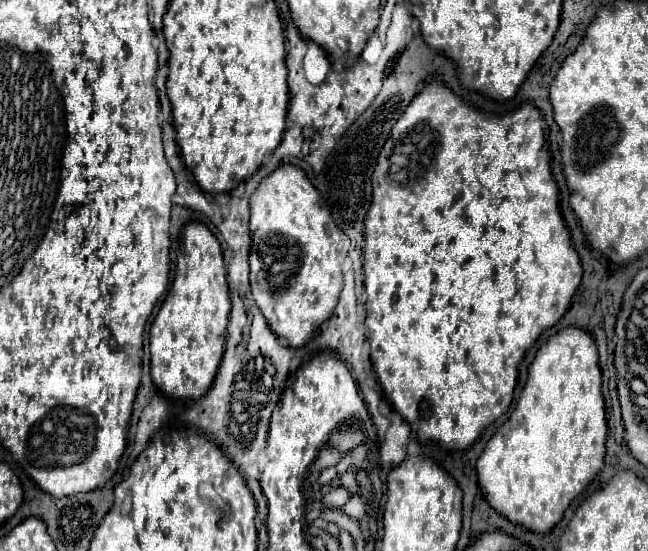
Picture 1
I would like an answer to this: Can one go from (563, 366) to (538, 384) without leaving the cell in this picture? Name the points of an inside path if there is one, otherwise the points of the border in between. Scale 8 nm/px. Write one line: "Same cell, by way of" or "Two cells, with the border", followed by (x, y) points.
Same cell, by way of (557, 374)

